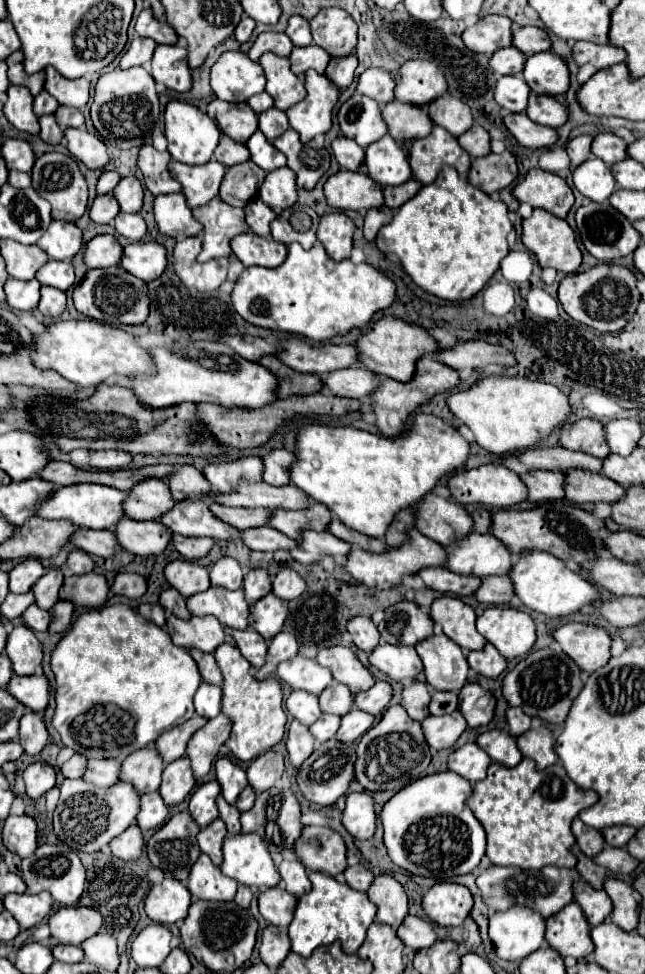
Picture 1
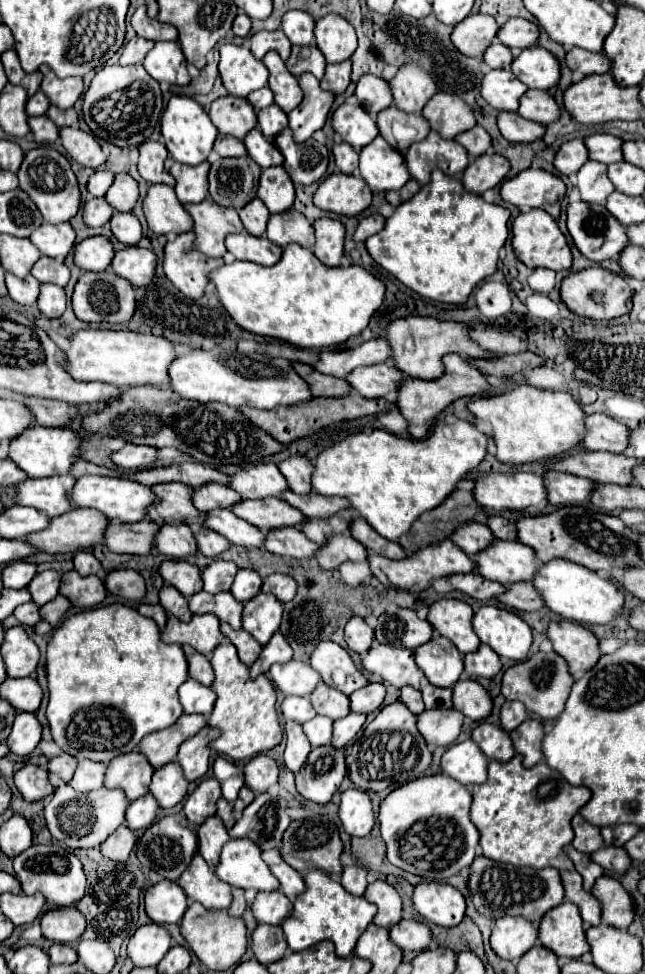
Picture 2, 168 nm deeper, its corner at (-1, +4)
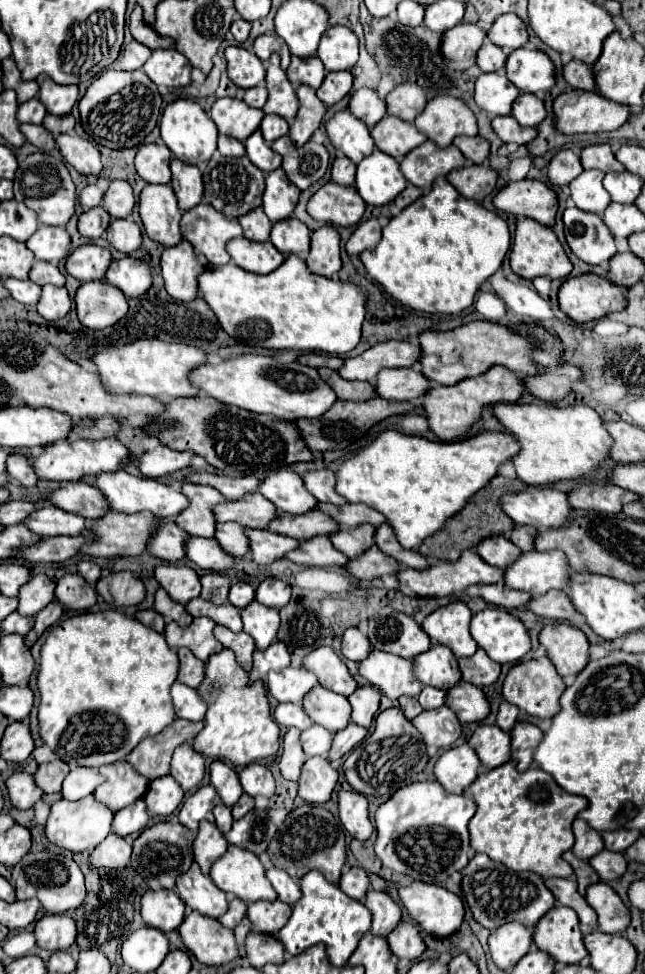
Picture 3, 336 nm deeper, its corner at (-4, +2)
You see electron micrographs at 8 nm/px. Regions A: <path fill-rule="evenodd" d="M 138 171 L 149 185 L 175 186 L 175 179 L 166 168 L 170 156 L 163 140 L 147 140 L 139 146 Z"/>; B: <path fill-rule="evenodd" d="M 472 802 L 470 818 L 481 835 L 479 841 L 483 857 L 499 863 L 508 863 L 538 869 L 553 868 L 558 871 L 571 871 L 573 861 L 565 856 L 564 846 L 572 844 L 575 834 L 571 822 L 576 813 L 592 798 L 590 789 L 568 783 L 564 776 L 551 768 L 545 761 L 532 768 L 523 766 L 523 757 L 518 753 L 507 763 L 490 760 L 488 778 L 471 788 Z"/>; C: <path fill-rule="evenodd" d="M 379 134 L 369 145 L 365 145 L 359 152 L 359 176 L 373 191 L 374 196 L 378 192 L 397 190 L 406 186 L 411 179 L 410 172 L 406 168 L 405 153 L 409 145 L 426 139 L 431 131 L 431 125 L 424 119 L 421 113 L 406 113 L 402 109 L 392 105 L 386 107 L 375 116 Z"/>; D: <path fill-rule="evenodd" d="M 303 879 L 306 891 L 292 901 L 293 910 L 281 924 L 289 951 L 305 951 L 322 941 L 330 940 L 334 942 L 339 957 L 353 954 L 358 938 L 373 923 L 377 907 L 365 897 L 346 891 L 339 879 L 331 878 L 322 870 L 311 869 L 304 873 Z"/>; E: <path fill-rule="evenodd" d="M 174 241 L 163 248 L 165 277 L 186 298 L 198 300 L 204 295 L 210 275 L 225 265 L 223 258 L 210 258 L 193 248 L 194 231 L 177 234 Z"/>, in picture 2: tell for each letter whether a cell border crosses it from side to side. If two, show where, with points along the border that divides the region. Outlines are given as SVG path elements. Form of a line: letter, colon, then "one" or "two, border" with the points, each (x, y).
A: one
B: one
C: two, border (378, 134), (391, 145), (404, 156)
D: one
E: one

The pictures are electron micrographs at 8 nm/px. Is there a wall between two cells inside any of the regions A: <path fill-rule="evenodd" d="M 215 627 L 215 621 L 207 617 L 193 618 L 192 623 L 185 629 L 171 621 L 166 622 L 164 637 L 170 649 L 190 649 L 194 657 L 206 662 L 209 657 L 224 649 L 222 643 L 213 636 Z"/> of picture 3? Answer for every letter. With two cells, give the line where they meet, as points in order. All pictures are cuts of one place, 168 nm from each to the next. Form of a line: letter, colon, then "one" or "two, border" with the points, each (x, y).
A: one

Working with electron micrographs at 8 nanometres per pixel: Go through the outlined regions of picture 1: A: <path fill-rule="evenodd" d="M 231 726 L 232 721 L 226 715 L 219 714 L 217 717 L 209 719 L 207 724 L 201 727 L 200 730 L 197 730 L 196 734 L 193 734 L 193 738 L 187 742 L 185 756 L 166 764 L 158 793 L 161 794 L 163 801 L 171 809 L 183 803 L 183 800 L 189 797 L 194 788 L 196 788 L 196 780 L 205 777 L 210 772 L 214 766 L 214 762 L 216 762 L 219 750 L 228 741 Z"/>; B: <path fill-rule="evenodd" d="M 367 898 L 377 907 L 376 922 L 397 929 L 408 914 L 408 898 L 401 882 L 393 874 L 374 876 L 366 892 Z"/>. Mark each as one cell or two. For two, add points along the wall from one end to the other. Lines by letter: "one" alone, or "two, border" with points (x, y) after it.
A: two, border (186, 755), (192, 774), (196, 779)
B: one

